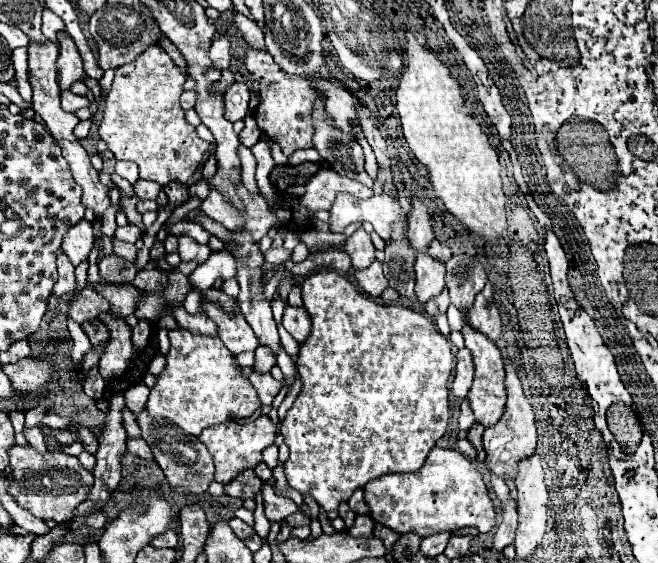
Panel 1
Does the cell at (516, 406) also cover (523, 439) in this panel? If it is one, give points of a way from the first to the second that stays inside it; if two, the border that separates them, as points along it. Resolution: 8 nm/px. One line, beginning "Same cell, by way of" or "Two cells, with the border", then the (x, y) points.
Same cell, by way of (520, 423)

